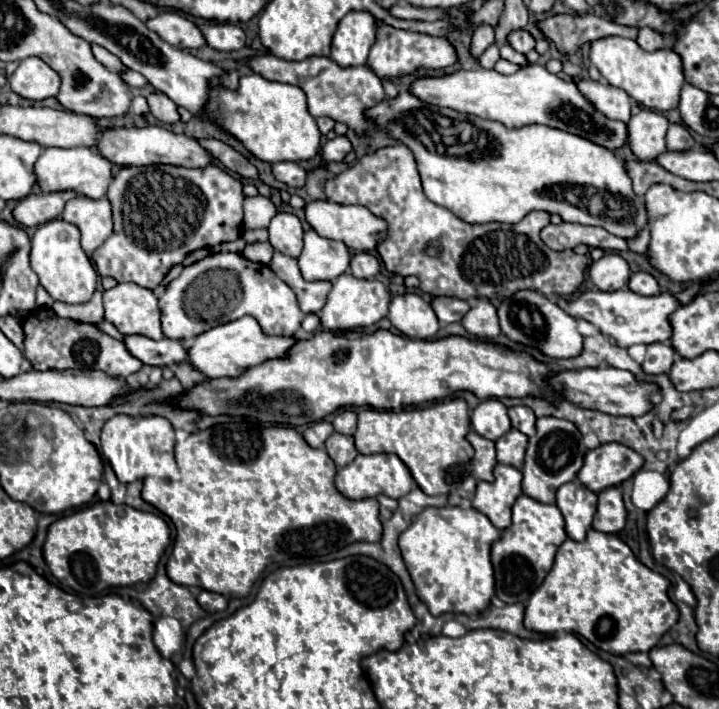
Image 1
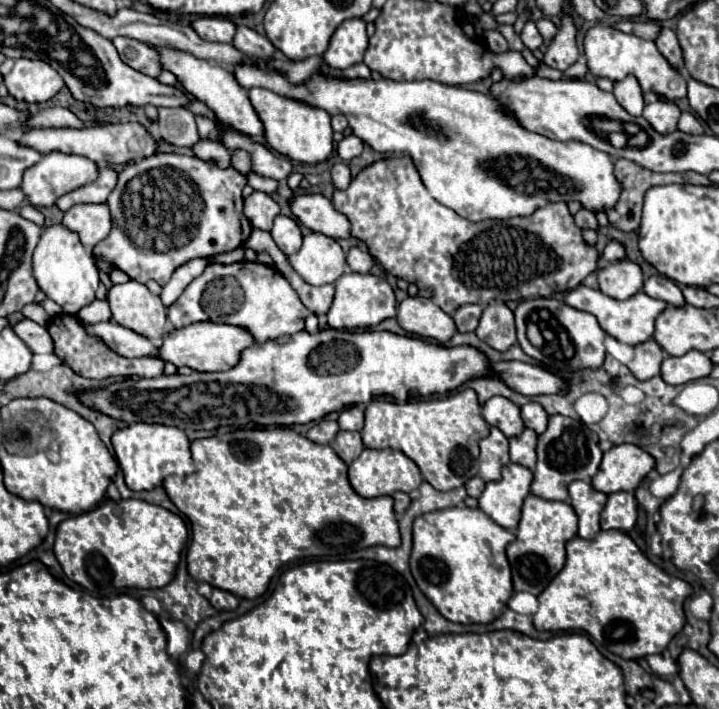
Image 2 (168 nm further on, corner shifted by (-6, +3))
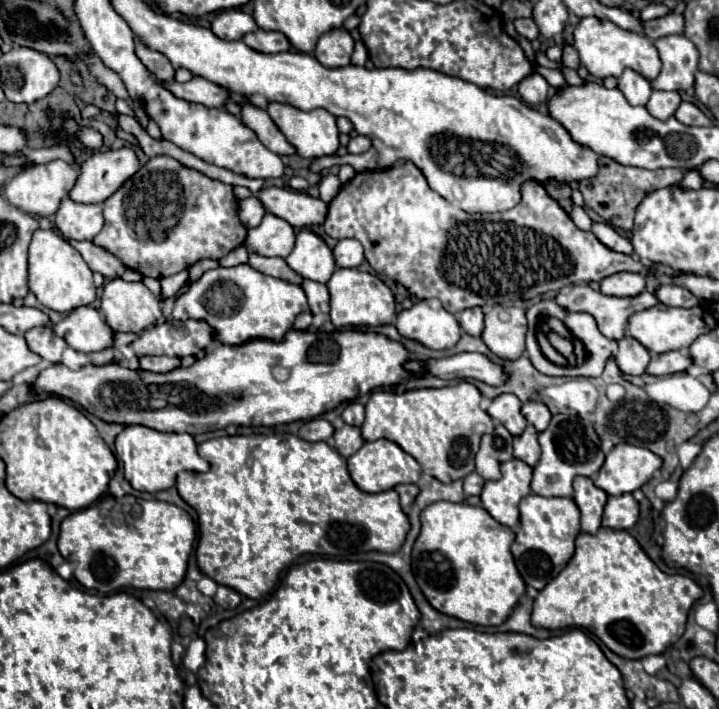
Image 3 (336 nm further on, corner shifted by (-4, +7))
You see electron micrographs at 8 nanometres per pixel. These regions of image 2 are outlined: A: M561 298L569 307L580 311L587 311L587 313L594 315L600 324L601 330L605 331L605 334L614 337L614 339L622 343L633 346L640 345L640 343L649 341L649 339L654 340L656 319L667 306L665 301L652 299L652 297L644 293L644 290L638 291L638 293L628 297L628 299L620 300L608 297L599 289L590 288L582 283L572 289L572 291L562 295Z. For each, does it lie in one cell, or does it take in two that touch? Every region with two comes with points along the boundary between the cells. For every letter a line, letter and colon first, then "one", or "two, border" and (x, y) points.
A: one

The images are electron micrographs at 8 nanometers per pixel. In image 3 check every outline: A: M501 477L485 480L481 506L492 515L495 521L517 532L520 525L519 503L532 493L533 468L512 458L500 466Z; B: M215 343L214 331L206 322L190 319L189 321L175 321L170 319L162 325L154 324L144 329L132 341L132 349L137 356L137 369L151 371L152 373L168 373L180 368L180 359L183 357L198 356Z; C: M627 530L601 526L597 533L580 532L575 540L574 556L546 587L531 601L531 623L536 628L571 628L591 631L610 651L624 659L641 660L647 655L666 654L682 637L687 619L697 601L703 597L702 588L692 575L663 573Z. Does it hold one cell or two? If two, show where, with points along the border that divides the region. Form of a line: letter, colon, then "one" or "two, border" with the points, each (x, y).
A: one
B: two, border (180, 358), (160, 354), (144, 355), (137, 359)
C: one

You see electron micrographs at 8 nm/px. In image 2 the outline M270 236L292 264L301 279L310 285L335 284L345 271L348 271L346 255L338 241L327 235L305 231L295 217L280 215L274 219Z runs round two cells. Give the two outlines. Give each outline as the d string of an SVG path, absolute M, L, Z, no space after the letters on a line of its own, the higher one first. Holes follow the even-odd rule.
M280 215L274 219L270 236L286 256L294 255L302 247L305 229L295 217Z
M304 231L299 251L288 256L301 279L310 285L335 284L348 271L346 255L338 241L327 235Z

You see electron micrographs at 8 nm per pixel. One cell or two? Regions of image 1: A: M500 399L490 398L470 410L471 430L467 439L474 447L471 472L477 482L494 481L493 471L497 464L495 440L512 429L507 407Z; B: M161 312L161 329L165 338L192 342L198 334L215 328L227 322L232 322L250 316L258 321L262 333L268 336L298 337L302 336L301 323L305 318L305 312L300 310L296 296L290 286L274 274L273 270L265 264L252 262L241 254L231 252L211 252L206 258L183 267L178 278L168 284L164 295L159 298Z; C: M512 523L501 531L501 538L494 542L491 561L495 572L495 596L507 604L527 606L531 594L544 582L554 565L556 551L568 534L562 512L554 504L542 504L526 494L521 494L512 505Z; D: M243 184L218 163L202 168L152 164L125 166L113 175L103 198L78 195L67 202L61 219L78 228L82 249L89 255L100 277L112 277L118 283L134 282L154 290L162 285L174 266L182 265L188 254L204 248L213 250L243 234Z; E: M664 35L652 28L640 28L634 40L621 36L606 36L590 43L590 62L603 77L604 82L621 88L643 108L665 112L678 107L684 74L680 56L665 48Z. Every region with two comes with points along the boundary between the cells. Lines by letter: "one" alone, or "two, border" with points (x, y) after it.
A: two, border (471, 429), (475, 429), (483, 437), (494, 441)
B: one
C: one
D: two, border (104, 197), (110, 204), (112, 231), (89, 255)
E: two, border (635, 39), (642, 48), (648, 51), (664, 48)

